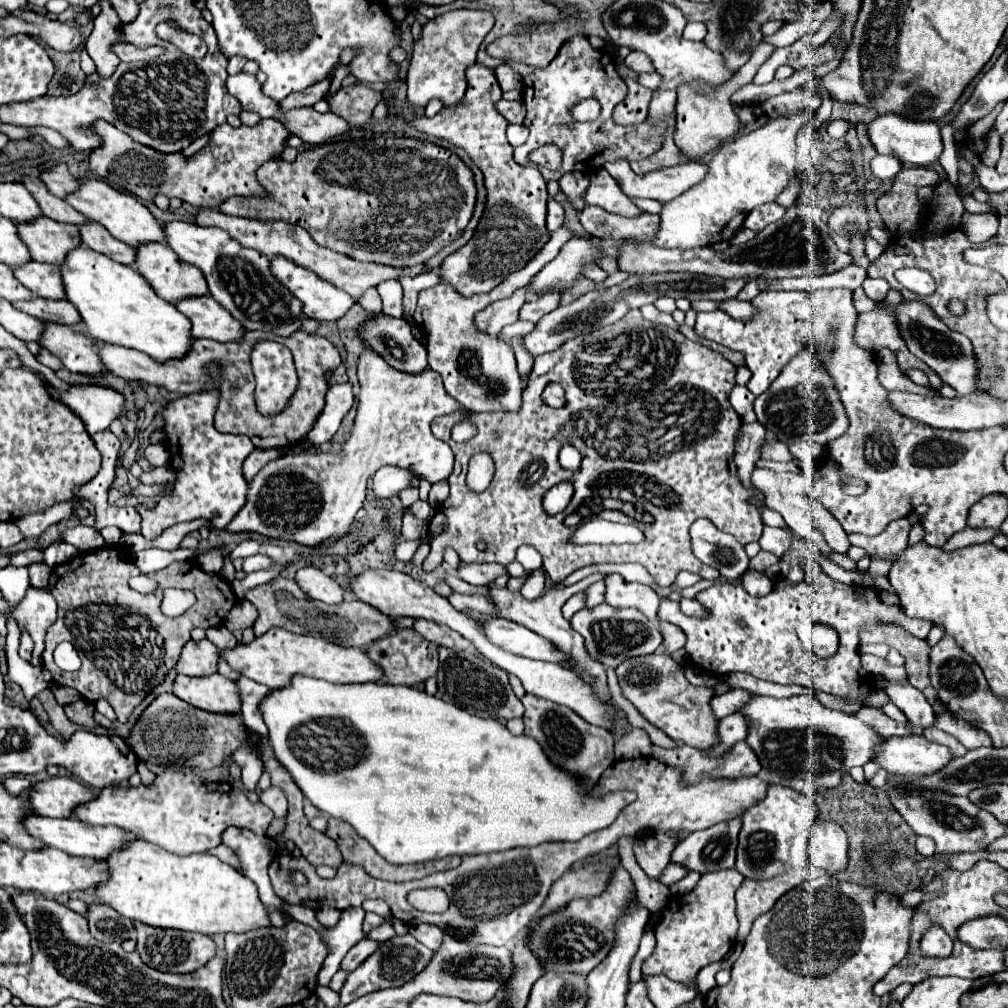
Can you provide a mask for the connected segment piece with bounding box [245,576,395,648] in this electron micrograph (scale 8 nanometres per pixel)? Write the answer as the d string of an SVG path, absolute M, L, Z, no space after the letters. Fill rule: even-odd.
M277 576L275 580L261 584L253 590L247 590L245 600L249 600L259 610L259 618L253 624L255 636L261 636L267 630L271 630L271 626L277 626L277 628L283 628L295 634L329 638L329 642L339 644L339 646L365 648L367 644L381 638L383 634L389 634L395 630L391 618L385 618L385 614L381 614L379 610L371 608L369 604L357 598L347 598L343 600L343 604L335 604L335 606L321 604L319 600L307 598L295 580L287 580L283 576ZM387 626L391 626L393 630L389 630Z

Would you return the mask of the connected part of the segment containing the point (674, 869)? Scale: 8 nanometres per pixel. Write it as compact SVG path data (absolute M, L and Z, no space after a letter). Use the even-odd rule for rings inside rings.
M671 862L671 864L663 870L663 874L659 876L659 882L665 884L665 886L671 886L671 884L675 884L677 880L681 880L685 874L687 874L685 868L681 868L679 864L673 864L673 862Z

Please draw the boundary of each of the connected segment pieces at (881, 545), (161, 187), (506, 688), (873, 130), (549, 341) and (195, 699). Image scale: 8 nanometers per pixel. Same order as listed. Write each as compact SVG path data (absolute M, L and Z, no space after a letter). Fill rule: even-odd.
M899 518L893 524L885 528L883 534L865 538L861 534L849 534L849 542L853 546L861 546L867 550L869 556L889 556L897 560L897 556L907 548L907 536L909 536L911 524L907 518Z
M271 118L261 120L257 126L233 128L229 124L221 124L215 132L211 132L207 146L193 158L185 160L181 154L163 156L151 148L145 148L101 120L95 124L95 132L101 136L103 146L93 150L89 156L91 174L141 200L153 200L155 194L161 192L167 198L179 198L195 208L217 208L231 196L263 196L265 190L261 184L257 184L255 172L265 160L285 150L285 140L289 136L289 130L279 120ZM215 144L217 156L213 152Z
M439 648L439 660L441 664L447 662L447 676L437 676L439 692L437 696L445 702L451 702L471 714L485 716L485 718L521 718L525 708L521 700L513 694L507 672L493 666L491 662L469 654L469 652L453 652L447 648Z
M885 114L875 118L871 124L867 124L867 136L879 154L895 154L905 164L911 164L911 166L933 164L939 160L943 152L939 126L935 122L913 122L897 114Z
M675 272L675 274L651 274L651 276L629 276L627 280L623 280L621 284L609 288L609 290L597 290L597 292L589 292L577 300L573 300L571 304L559 306L557 310L545 314L533 332L529 332L525 336L525 348L533 354L533 356L541 356L545 352L553 352L557 350L561 344L565 344L571 338L577 338L581 334L599 330L607 324L613 324L617 320L621 320L631 308L641 308L643 304L653 304L657 298L661 296L671 296L671 298L687 298L689 302L693 300L731 300L735 298L741 288L749 282L749 278L713 278L713 276L705 276L705 274L693 274L693 272Z
M221 674L203 678L177 676L173 692L187 704L207 712L241 714L241 694L237 690L237 684Z

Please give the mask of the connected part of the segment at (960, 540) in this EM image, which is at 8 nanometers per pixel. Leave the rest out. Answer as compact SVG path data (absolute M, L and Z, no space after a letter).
M965 528L961 532L957 532L955 536L951 536L943 550L953 552L959 548L967 548L969 544L981 544L981 542L989 542L995 534L999 534L999 530L983 530L983 528Z

